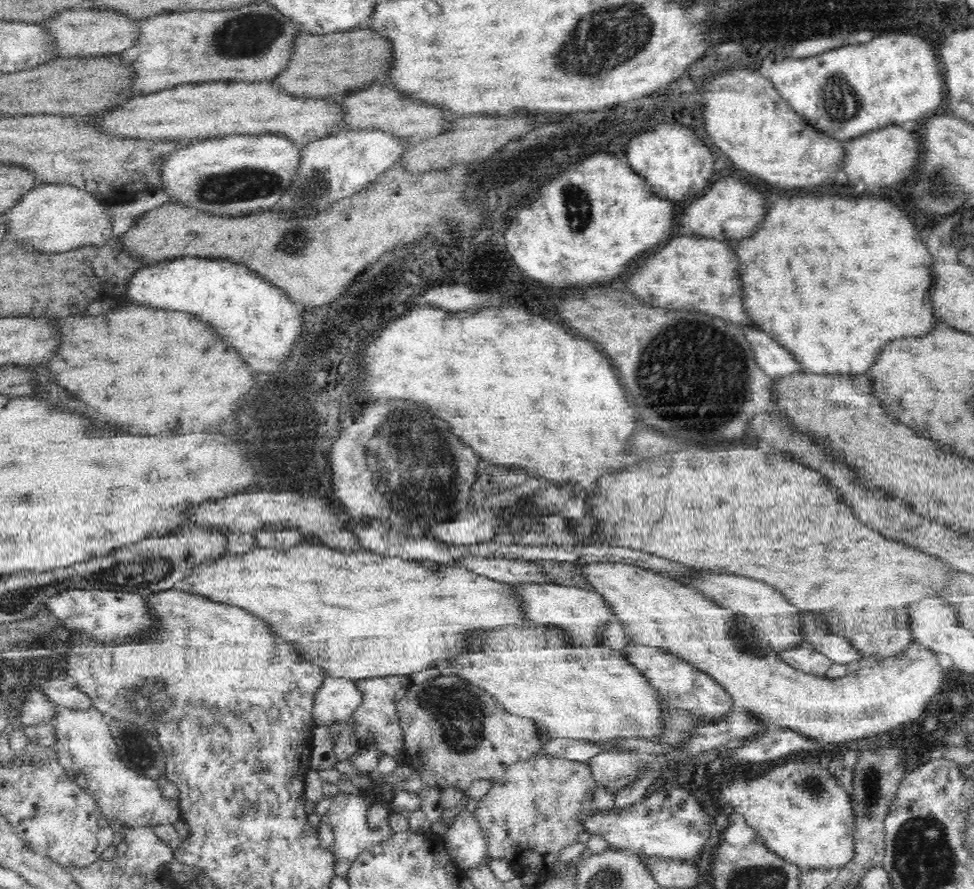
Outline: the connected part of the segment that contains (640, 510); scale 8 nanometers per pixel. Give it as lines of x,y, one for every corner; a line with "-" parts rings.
682,448
678,454
672,454
672,456
650,458
630,472
606,476
602,478
602,488
604,490
592,500
592,506
594,506
592,516
599,521
599,532
604,534
606,543
656,553
660,557
695,567
698,571
727,575
740,574
740,576
748,576
754,580
762,580
778,588
780,592
784,592
803,611
816,614
820,627
825,631
850,639
865,658
876,659
876,662
895,656
900,651
906,650
908,646
918,643
912,633
912,619
908,606
914,602
922,602
924,598
942,598
954,580
952,564
942,562
940,558
930,556
918,550
916,546
908,546
894,538
886,538
874,528
870,528
868,524
864,524
860,518
856,518
856,514
852,512
852,506
842,502
842,494
830,486
830,480
826,476
794,460
788,460
786,456
780,456
780,454
766,456
766,452
758,448
730,448
730,450
686,450

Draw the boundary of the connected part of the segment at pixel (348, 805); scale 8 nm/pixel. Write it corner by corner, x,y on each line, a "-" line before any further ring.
339,791
336,796
331,798
329,810
326,813
329,818
329,824
332,826
334,840
331,845
331,851
335,860
346,860
346,862
356,863
359,857
370,850
376,844
388,842
392,840
395,832
390,827
389,819
385,819
380,828
372,830
368,826
368,812
370,806
376,802
376,798
370,796
370,792
362,792
361,794
348,794
348,792

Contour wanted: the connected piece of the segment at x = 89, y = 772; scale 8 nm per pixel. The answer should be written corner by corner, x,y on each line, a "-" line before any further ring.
58,706
56,718
52,718
52,725
56,727
58,742
55,749
60,753
60,763
72,773
72,777
86,789
92,797
98,799
102,813
108,817
110,824
118,822
125,828
154,827
164,824
174,824
181,820
180,799
164,797
160,784
155,779
142,775
123,762
106,715
96,708
90,710
74,710
65,706

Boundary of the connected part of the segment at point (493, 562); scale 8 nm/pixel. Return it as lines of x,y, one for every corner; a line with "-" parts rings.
466,556
466,558
460,558
456,563
488,578
512,583
513,585
554,582
553,576
546,573
544,567
540,563
536,563
536,561

